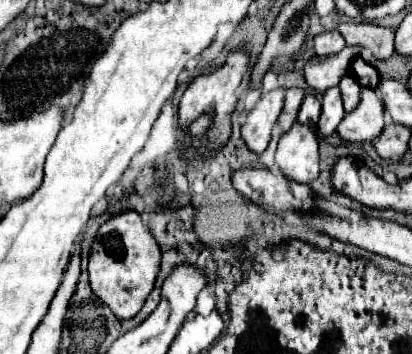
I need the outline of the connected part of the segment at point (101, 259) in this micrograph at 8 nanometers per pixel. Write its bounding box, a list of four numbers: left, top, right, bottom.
[89,211,161,319]

